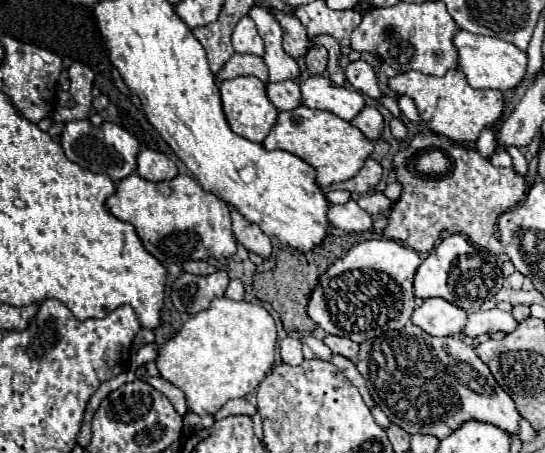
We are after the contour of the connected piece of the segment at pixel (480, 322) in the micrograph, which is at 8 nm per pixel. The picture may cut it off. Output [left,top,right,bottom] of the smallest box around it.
[460,308,518,338]

